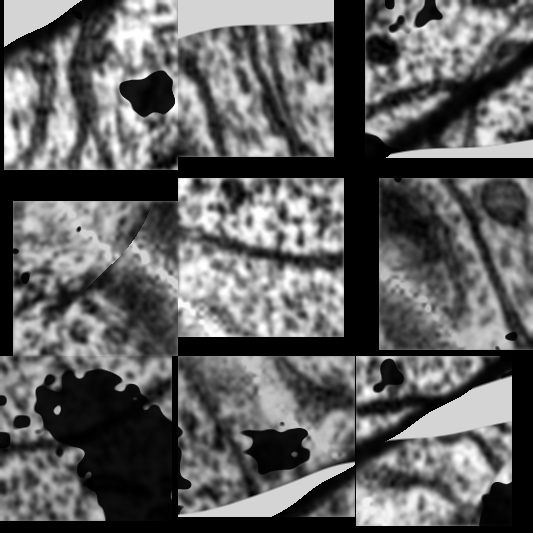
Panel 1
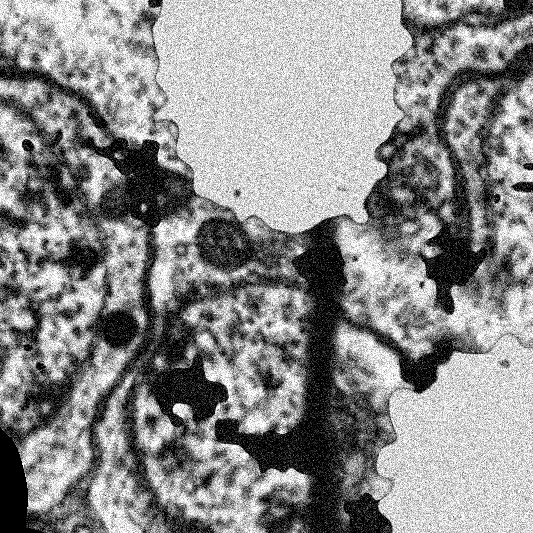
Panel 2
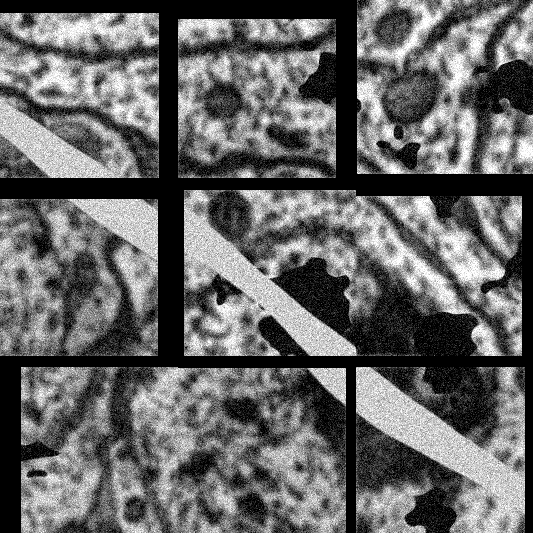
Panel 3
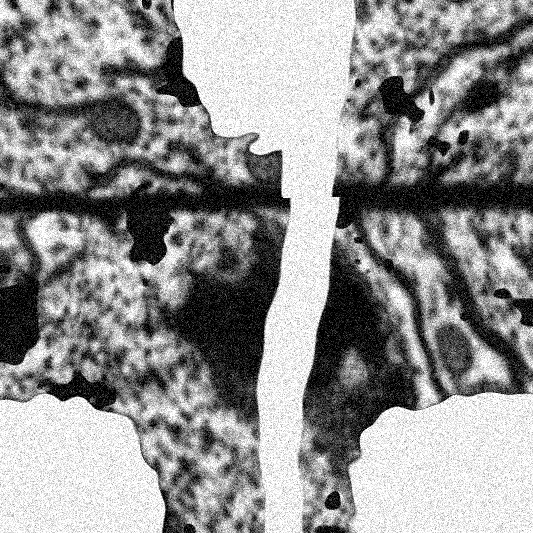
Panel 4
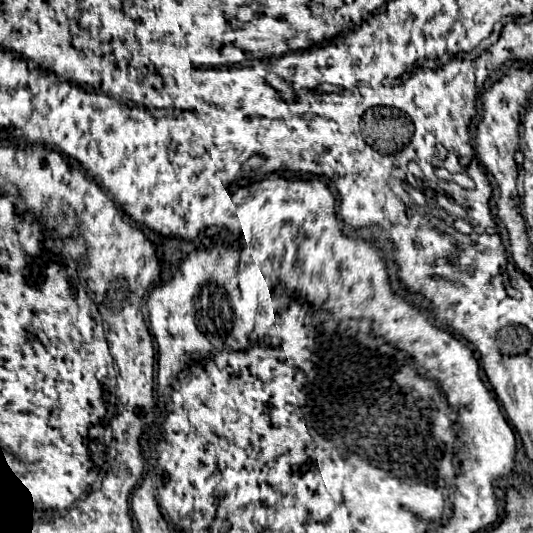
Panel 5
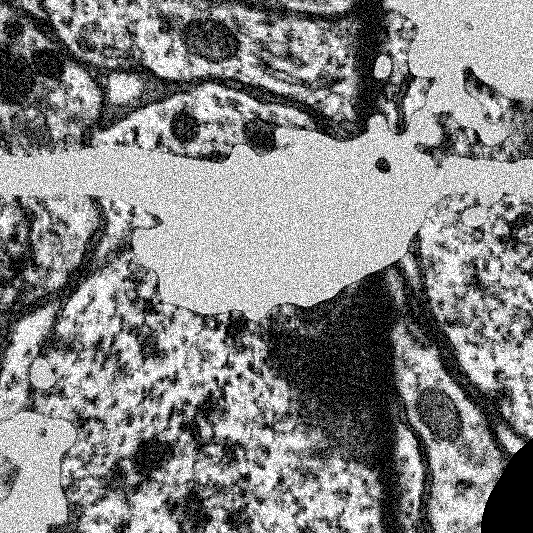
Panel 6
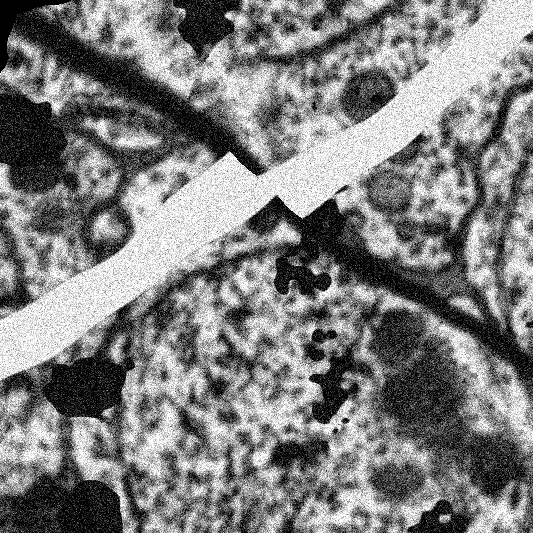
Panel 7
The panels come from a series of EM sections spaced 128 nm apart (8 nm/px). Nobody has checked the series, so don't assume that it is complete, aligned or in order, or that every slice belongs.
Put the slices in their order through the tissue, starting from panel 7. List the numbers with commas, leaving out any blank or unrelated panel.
7, 6, 4, 3, 1, 5, 2

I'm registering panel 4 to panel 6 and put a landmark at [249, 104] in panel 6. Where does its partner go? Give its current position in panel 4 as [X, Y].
[155, 176]

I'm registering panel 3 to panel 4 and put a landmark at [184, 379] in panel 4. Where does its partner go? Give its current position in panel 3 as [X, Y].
[304, 439]

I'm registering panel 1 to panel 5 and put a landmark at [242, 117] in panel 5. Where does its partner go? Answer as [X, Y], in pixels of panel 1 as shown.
[35, 504]

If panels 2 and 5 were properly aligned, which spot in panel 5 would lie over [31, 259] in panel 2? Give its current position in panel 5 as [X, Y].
[56, 346]

